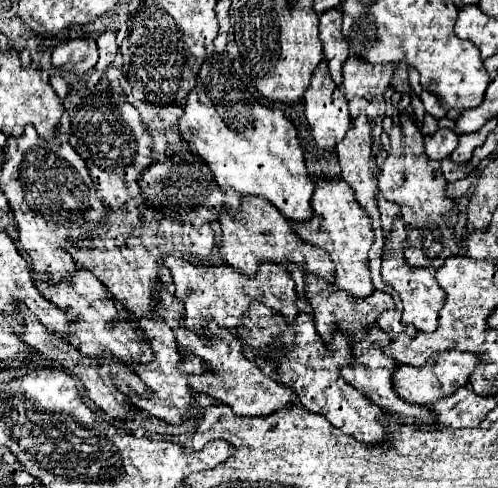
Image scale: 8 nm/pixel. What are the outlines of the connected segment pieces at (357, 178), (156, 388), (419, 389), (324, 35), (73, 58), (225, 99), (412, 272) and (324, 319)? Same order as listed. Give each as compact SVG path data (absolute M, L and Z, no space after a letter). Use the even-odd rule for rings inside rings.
M362 114L362 118L354 118L352 120L352 128L346 132L346 136L336 144L336 154L338 154L338 162L340 162L340 168L342 168L342 178L350 184L350 188L354 190L356 194L356 200L358 204L366 210L368 218L370 218L370 224L372 224L372 230L374 232L382 232L382 226L380 226L380 212L378 212L378 206L376 206L376 192L378 192L378 184L376 184L376 176L378 176L378 164L372 156L372 134L370 134L370 124L368 124L368 118Z
M140 318L138 322L138 328L144 332L144 340L150 344L150 350L154 354L152 362L144 364L144 362L134 362L132 364L132 370L140 376L140 380L150 388L150 394L146 398L142 396L136 396L128 384L124 382L114 382L116 388L126 394L130 398L130 402L148 412L150 416L156 416L160 420L166 420L170 424L182 424L184 420L184 414L186 412L192 412L192 388L188 386L188 378L194 376L194 374L202 374L200 368L202 366L202 360L190 356L188 360L182 360L182 354L180 354L180 348L178 348L178 342L172 334L172 328L168 328L162 320L150 320L150 318Z
M450 350L450 352L434 354L434 362L430 362L430 366L424 366L422 370L420 370L420 368L414 368L414 366L398 364L398 368L394 370L394 376L392 376L392 384L394 384L396 394L398 394L402 400L406 400L406 402L410 402L410 404L426 406L426 404L430 404L430 402L436 402L436 400L440 400L440 398L450 396L456 388L466 386L468 380L470 380L470 374L472 374L474 368L476 368L476 364L478 364L478 356L476 356L476 354Z
M338 8L328 10L320 16L320 40L324 46L324 56L336 84L342 84L342 64L348 58L348 42L340 30L342 26L342 12Z
M94 38L68 40L60 44L52 54L52 64L56 70L86 74L98 62L98 46Z
M210 50L206 60L202 62L196 76L196 86L188 94L184 112L178 118L178 130L190 152L200 156L200 160L210 166L210 172L214 174L214 180L222 192L232 188L242 196L252 194L268 198L292 222L308 222L312 218L310 198L314 194L314 182L306 170L294 124L284 116L282 110L266 108L258 100L254 100L254 94L246 90L246 82L242 82L238 74L234 74L234 62L228 52L218 54Z
M400 218L394 220L390 234L386 236L386 248L382 256L382 280L390 284L398 296L402 298L404 312L402 312L402 322L404 324L414 324L416 330L422 332L434 332L438 328L438 310L444 304L444 290L440 290L434 274L428 268L412 268L402 256L402 240L406 236L404 222Z
M304 274L304 294L312 306L314 312L314 322L316 322L316 330L320 334L320 324L336 324L340 330L344 330L350 338L352 336L362 336L364 328L376 324L376 318L386 310L392 308L392 296L386 292L376 290L374 296L370 298L350 298L350 294L346 294L344 290L334 290L332 286L326 286L326 282L322 282L322 278L310 278L310 274Z

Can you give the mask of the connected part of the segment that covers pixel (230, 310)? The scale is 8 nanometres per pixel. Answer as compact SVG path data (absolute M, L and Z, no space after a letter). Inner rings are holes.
M166 256L164 266L172 272L172 280L176 282L176 296L182 300L188 316L188 328L198 335L205 334L204 326L208 322L216 322L222 328L236 330L244 318L248 308L248 300L264 302L268 308L280 312L288 322L294 322L298 316L296 290L294 280L288 270L282 266L274 266L274 262L266 262L266 266L258 266L258 274L254 278L246 278L246 274L238 274L232 266L198 266L180 256Z

